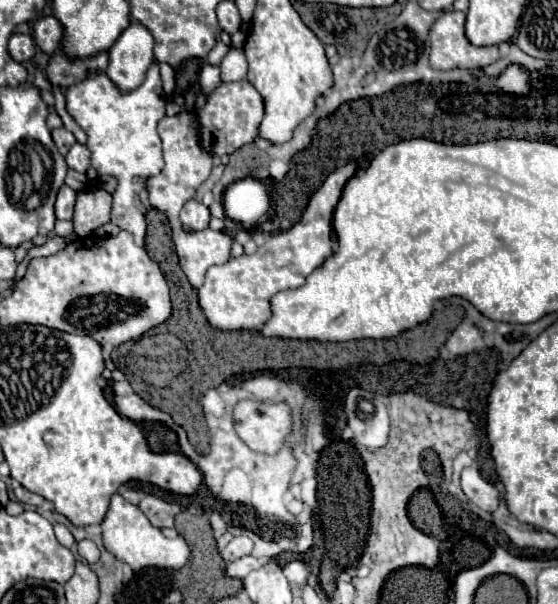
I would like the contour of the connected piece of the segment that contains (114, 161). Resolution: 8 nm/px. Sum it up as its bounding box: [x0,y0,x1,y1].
[67,62,167,246]

